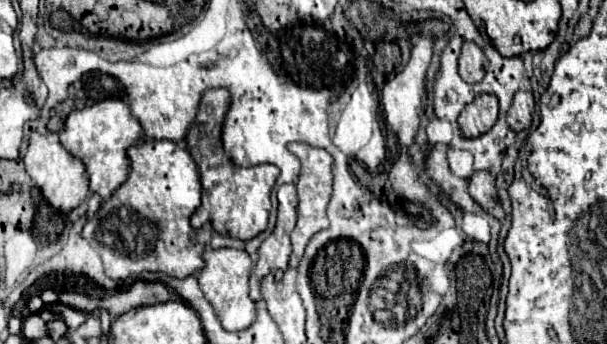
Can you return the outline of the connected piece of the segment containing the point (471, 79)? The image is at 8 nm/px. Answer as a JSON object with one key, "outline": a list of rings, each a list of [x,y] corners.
{"outline":[[[465,41],[459,57],[459,75],[467,83],[477,83],[485,77],[485,53],[473,41]]]}

